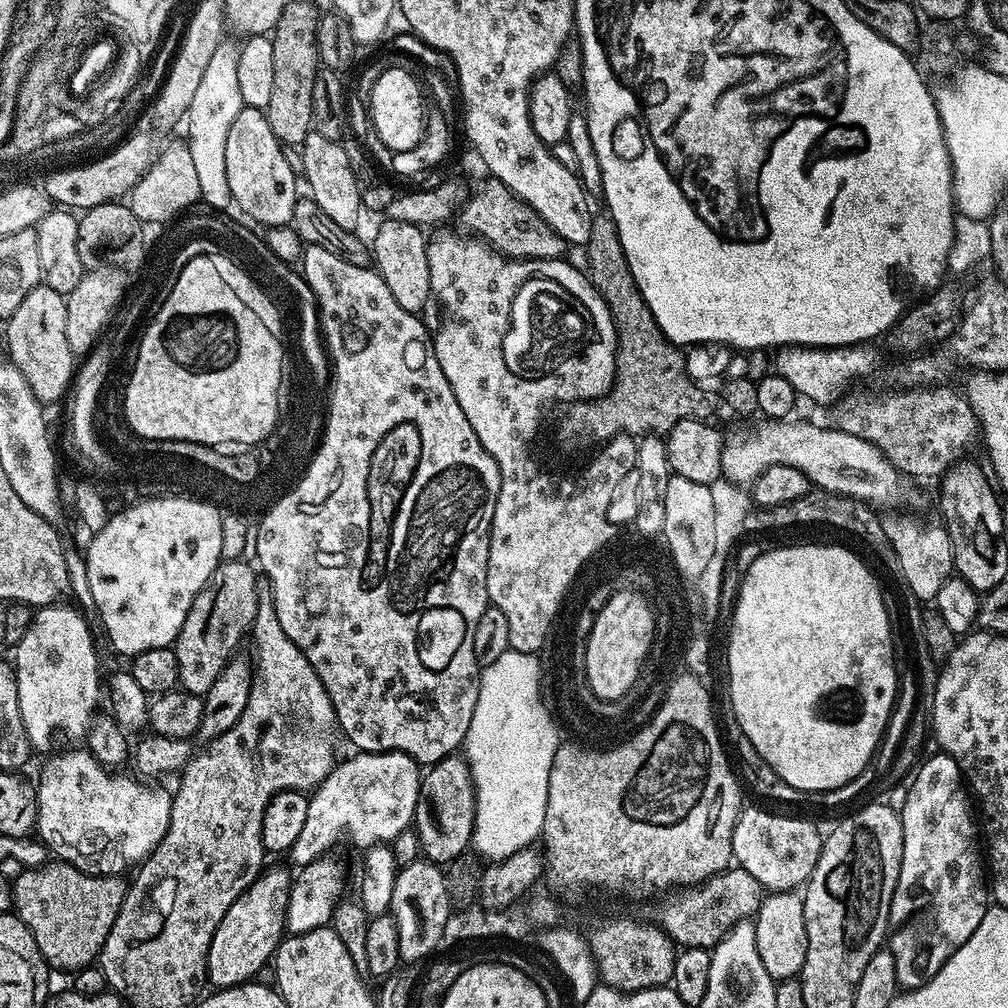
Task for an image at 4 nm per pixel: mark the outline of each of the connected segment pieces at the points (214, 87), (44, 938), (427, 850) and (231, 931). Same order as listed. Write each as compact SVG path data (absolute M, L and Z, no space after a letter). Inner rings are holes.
M240 44L233 47L220 47L220 51L213 56L212 62L207 63L206 70L203 71L202 82L198 85L198 90L194 93L194 98L190 101L190 106L186 111L188 118L188 137L186 143L190 150L190 158L194 162L194 174L198 176L198 190L200 191L200 200L208 203L212 208L233 207L230 186L226 182L226 134L230 134L230 125L234 118L246 105L242 102L242 94L238 91L238 54L240 53Z
M58 859L45 862L38 868L25 868L24 873L14 881L12 902L15 915L20 917L30 934L34 934L34 942L38 942L38 950L49 969L61 968L67 974L75 974L81 968L89 967L99 957L110 934L110 926L114 926L118 910L129 890L129 885L122 881L120 876L88 876L77 870L73 864L65 864Z
M453 754L431 765L421 777L413 820L419 851L425 859L438 866L446 866L463 855L471 843L474 816L475 788L467 761Z
M265 867L260 877L254 881L226 910L226 918L218 922L218 930L214 930L214 938L210 942L208 955L208 984L217 989L234 988L237 984L249 983L275 957L276 948L286 932L288 922L288 899L294 876L284 868Z

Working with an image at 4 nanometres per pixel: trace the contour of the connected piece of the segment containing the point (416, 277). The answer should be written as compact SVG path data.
M389 218L382 219L380 224L380 229L376 232L376 237L370 240L370 251L372 254L372 259L374 261L374 267L377 272L380 273L382 282L386 282L386 286L390 286L390 294L394 294L394 298L398 301L398 306L402 306L402 310L407 312L415 312L417 314L423 313L423 308L427 306L428 300L430 304L430 297L432 296L432 287L430 286L430 268L428 266L428 259L426 258L426 250L428 249L425 229L418 224L411 224L406 221L391 220Z

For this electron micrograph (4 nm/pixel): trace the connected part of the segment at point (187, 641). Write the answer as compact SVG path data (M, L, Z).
M247 559L224 560L210 574L206 586L196 595L190 610L186 614L186 622L182 622L182 630L176 635L175 649L178 658L179 687L185 692L193 692L196 696L203 697L214 686L218 674L228 661L233 659L236 647L240 639L249 635L252 623L256 617L256 605L258 603L258 591L256 592L256 576L258 572L255 567L247 564Z

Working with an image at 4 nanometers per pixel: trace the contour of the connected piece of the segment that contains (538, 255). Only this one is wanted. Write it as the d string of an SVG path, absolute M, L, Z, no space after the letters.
M495 178L473 191L462 209L469 233L487 242L497 252L517 260L559 260L565 255L564 239L536 211Z

